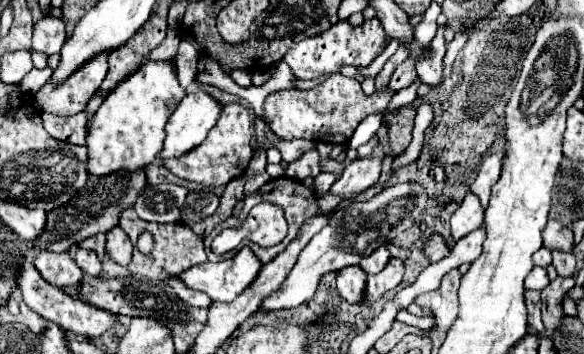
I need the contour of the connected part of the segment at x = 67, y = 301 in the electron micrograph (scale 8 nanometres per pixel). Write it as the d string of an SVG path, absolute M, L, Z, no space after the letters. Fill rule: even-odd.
M24 262L22 264L22 272L18 274L18 290L22 292L24 302L28 304L28 308L36 310L40 316L60 324L64 330L78 334L82 338L98 338L102 336L106 330L112 330L118 324L118 316L112 312L104 312L92 304L86 304L82 300L76 300L72 296L68 296L64 290L60 288L52 288L52 284L48 284L40 272L36 272L32 262Z

